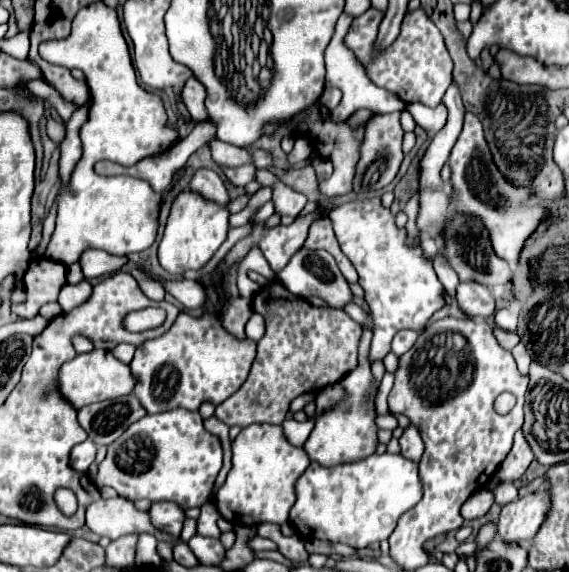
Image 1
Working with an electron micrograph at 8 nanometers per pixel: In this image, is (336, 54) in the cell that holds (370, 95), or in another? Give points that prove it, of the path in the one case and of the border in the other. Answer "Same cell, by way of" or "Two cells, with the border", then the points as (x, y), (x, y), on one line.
Same cell, by way of (355, 76)

